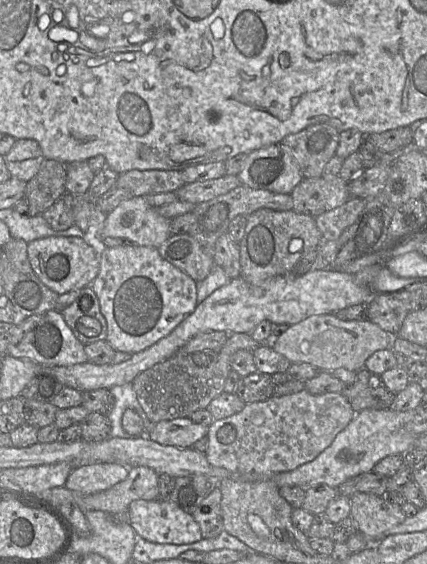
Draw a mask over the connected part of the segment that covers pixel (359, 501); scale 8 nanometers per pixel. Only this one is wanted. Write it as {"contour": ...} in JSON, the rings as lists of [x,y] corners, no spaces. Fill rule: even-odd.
{"contour":[[[357,493],[350,498],[350,517],[358,532],[368,540],[381,540],[386,532],[405,520],[401,506],[390,502],[386,496]]]}

